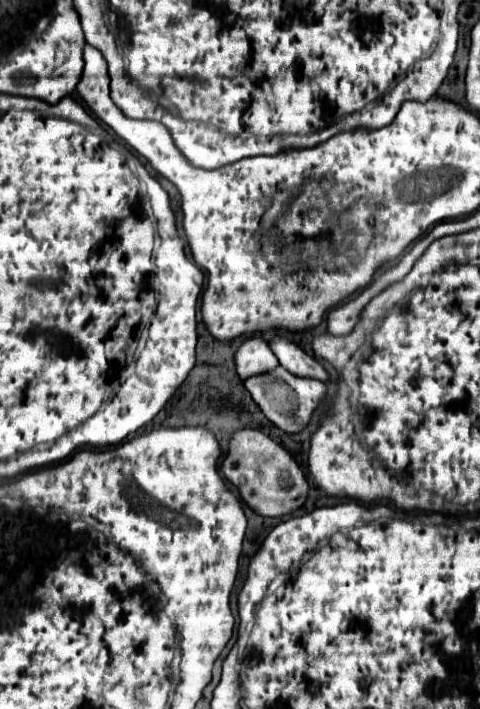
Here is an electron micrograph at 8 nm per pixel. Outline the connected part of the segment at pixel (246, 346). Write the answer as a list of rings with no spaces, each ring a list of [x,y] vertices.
[[[260,336],[244,340],[236,352],[236,370],[242,380],[272,372],[278,366],[280,366],[278,358]]]

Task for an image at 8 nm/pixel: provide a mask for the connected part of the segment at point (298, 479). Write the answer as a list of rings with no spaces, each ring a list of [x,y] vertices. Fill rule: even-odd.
[[[240,430],[230,442],[230,452],[222,460],[222,474],[238,488],[240,498],[258,514],[278,518],[304,506],[308,482],[296,460],[260,430]]]

